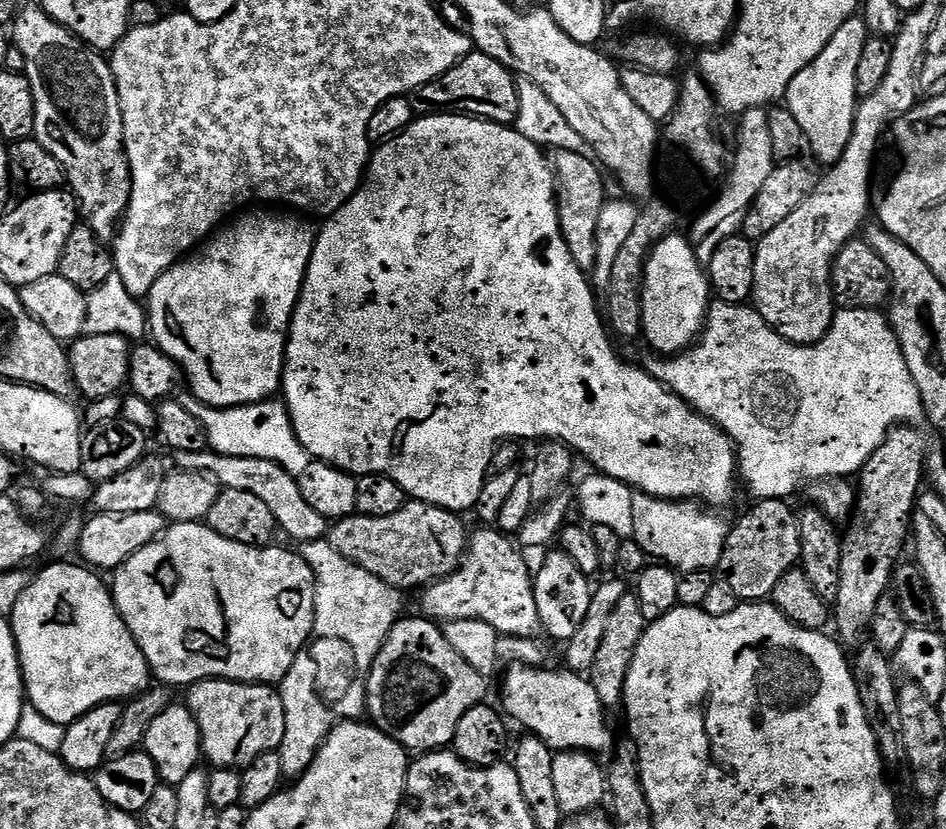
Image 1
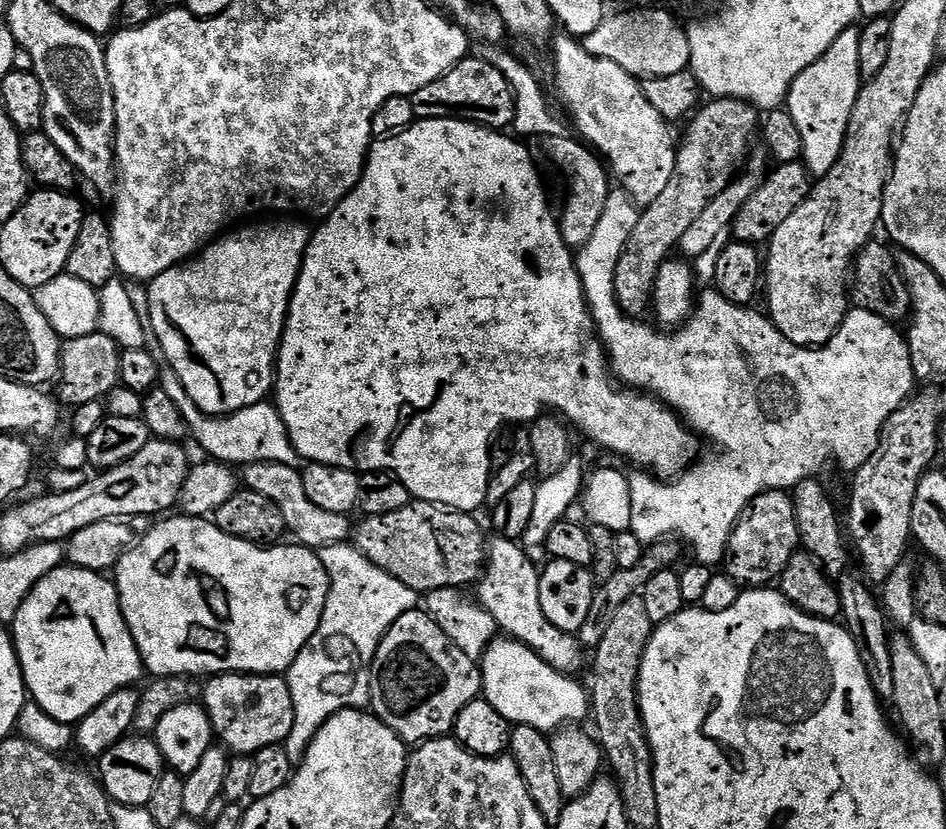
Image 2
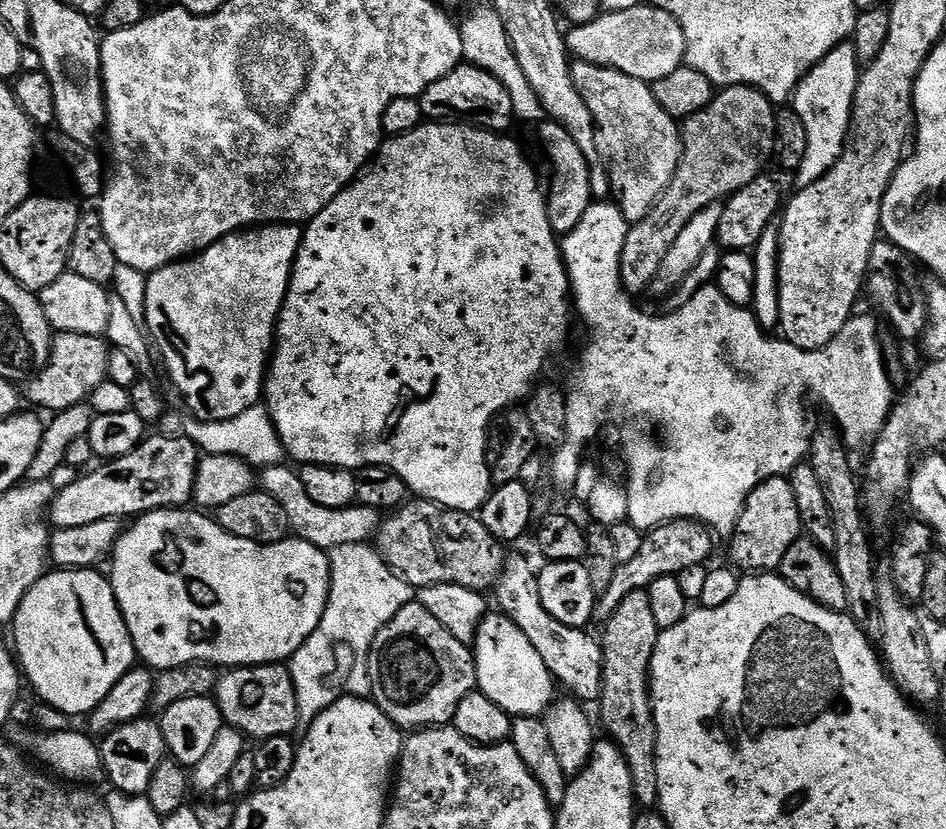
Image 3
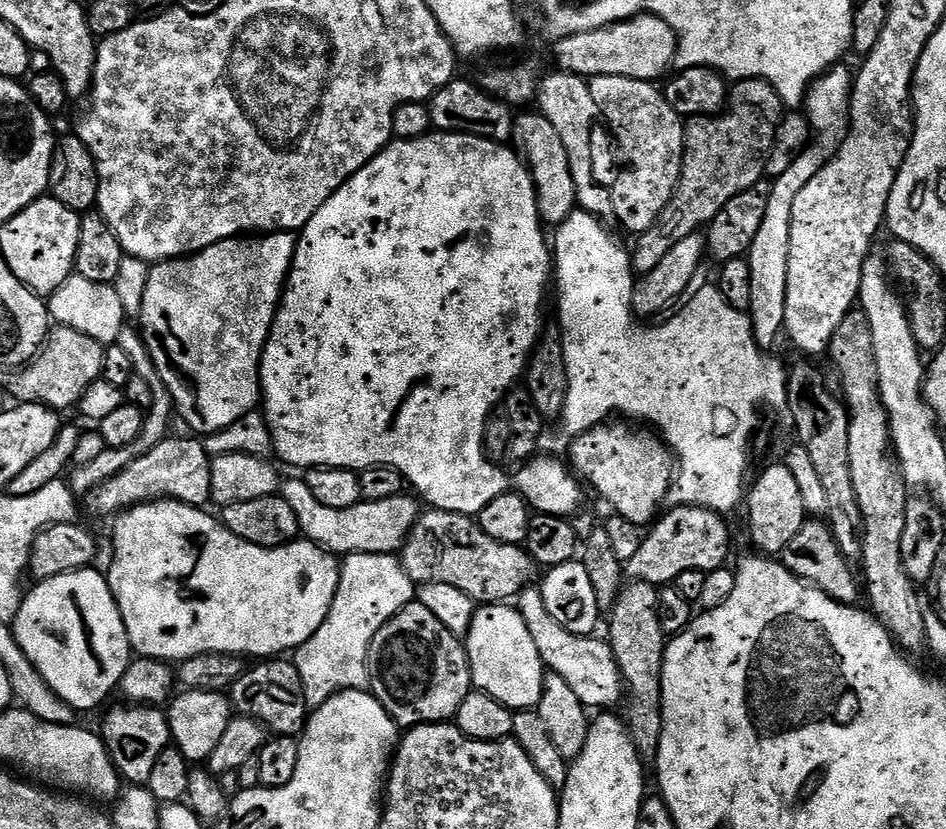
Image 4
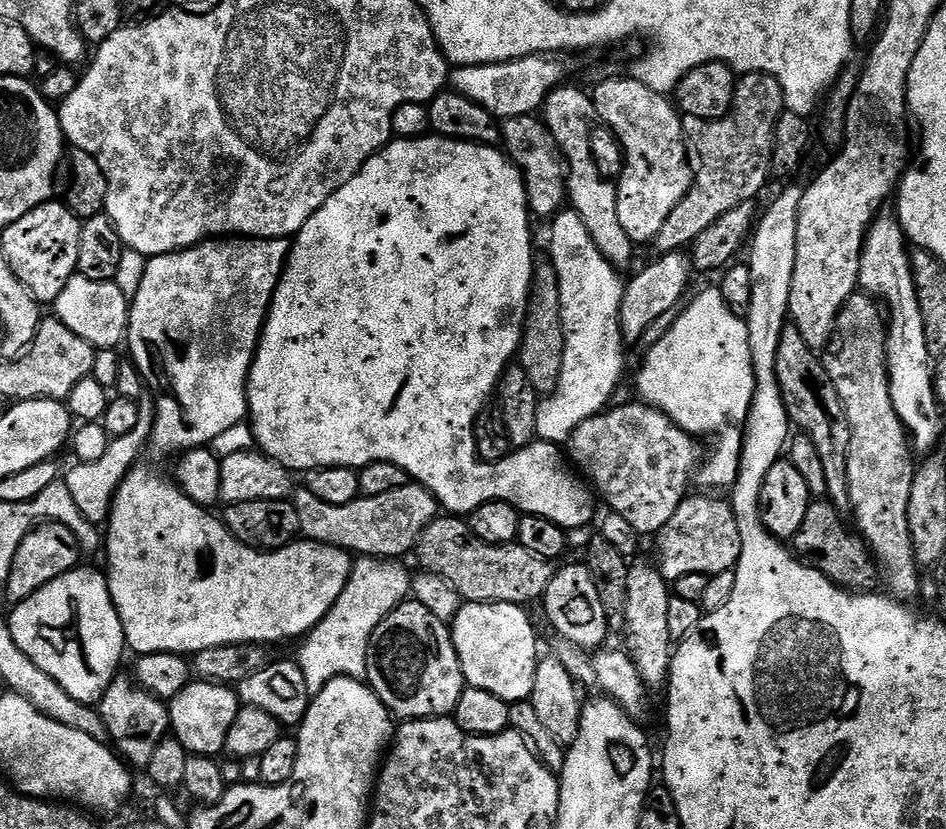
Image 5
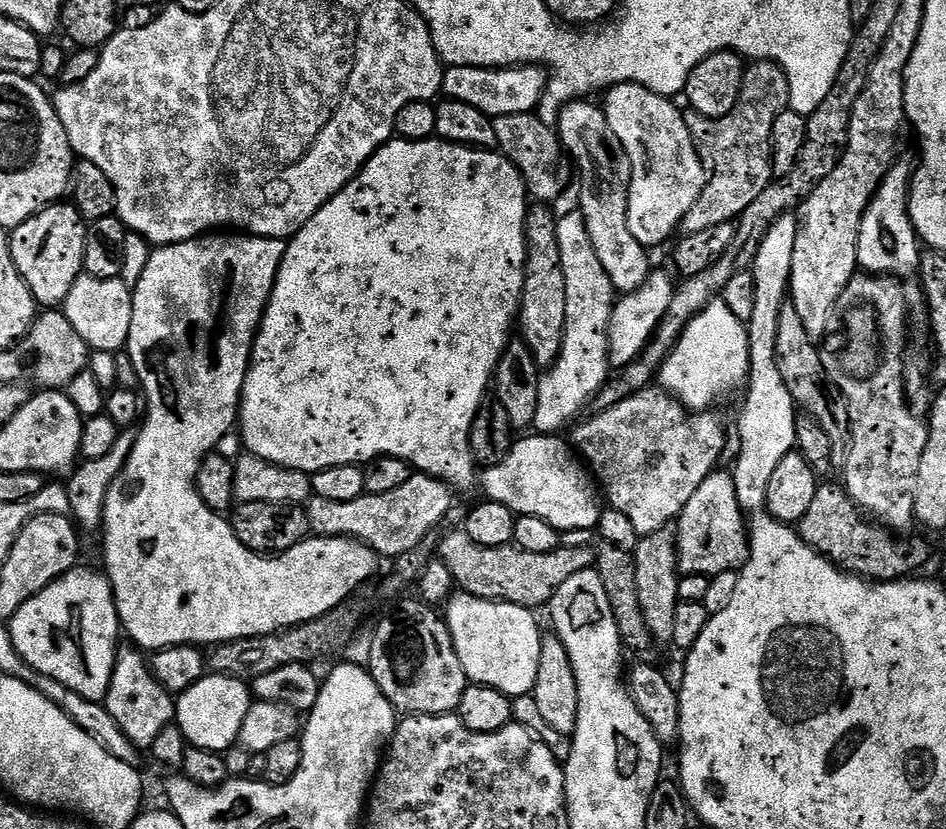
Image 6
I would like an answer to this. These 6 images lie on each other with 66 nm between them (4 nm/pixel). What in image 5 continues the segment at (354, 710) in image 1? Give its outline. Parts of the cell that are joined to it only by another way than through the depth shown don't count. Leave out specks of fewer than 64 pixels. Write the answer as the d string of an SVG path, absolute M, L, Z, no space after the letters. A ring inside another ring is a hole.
M360 558L353 563L352 573L334 606L325 614L323 620L308 633L300 648L298 663L306 678L309 692L320 692L328 682L339 676L349 676L364 680L368 674L368 643L374 630L388 617L398 605L409 599L413 577L403 568L403 563L388 558Z

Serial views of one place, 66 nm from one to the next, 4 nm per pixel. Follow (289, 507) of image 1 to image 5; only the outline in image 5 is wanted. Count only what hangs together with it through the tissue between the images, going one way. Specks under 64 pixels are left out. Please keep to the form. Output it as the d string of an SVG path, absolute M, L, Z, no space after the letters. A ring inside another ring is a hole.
M415 482L390 490L387 494L361 496L354 502L346 502L346 506L330 506L330 502L314 498L314 494L307 490L297 491L294 503L300 531L307 539L343 548L345 552L364 558L404 558L400 556L415 549L426 526L430 526L438 515L438 505L432 493Z

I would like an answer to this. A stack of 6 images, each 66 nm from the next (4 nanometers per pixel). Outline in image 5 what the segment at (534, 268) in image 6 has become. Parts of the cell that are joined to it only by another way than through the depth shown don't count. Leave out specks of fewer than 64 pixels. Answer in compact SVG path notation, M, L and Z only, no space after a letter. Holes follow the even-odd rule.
M540 262L536 265L536 275L532 278L532 297L528 300L528 320L524 323L524 341L520 344L518 366L526 370L530 384L541 396L551 396L558 386L558 378L562 378L562 358L566 354L566 334L562 326L562 298L558 286L558 274L550 262Z

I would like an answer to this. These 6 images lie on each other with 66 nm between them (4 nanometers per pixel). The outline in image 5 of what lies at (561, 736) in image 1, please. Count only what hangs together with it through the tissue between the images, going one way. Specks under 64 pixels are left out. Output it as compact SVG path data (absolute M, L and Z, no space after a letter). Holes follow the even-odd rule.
M461 603L450 627L467 687L490 690L509 702L531 697L538 651L532 620L524 612L519 604Z

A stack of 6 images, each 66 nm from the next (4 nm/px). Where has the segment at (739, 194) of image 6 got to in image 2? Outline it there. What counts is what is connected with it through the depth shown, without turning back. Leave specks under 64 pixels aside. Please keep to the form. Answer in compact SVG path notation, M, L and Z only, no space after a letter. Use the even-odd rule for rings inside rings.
M717 97L698 108L688 126L688 143L683 143L677 151L675 172L669 184L657 201L639 213L615 267L616 300L624 315L632 319L643 317L646 308L649 309L657 272L673 253L672 248L679 245L687 227L735 180L747 163L752 152L749 147L760 130L760 112L747 100Z

